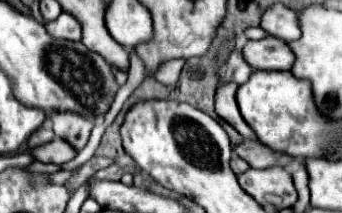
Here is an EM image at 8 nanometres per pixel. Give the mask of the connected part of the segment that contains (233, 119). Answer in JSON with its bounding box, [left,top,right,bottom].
[216,81,256,139]

